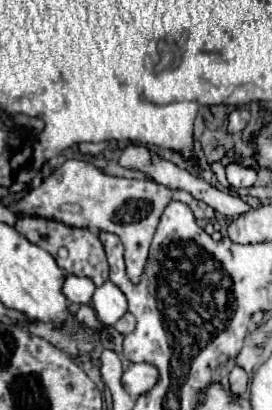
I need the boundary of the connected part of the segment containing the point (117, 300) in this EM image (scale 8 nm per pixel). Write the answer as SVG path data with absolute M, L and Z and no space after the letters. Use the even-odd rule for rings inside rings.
M106 281L102 287L94 291L92 307L96 309L98 319L104 325L114 325L128 311L128 301L112 281Z

